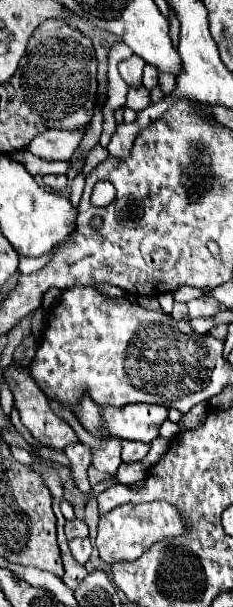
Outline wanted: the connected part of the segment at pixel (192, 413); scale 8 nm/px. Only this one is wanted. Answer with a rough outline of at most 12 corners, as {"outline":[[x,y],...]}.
{"outline":[[208,403],[194,405],[180,419],[180,429],[194,429],[204,421]]}

